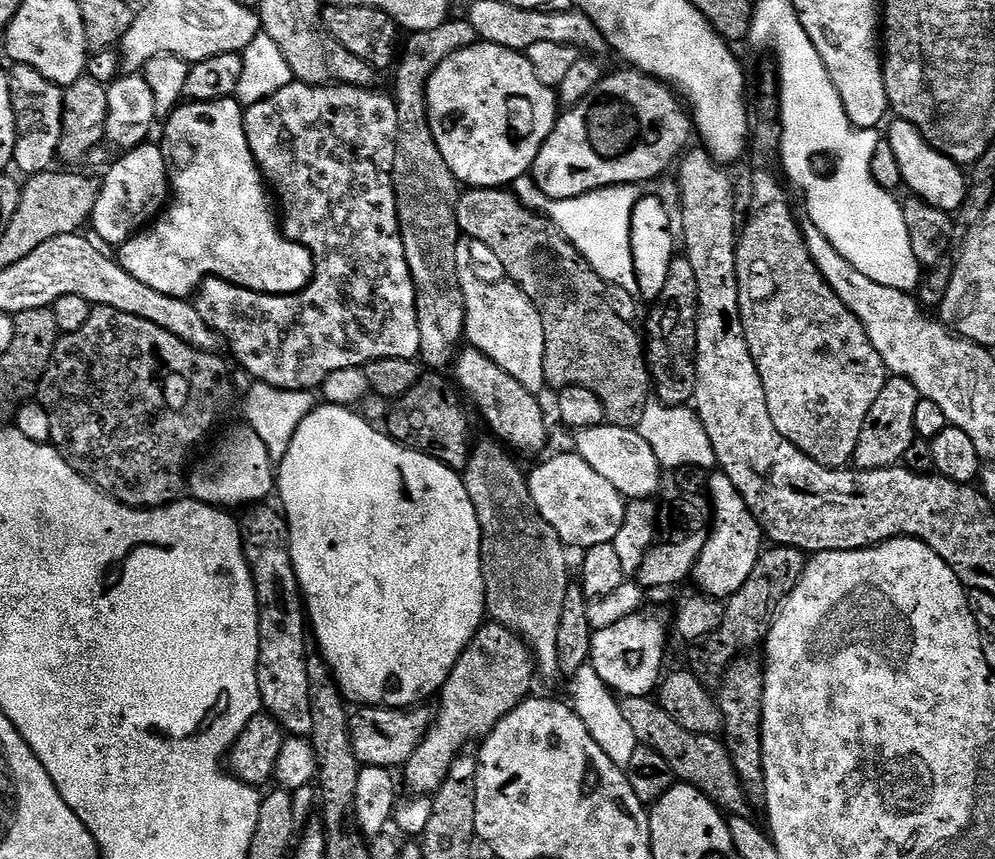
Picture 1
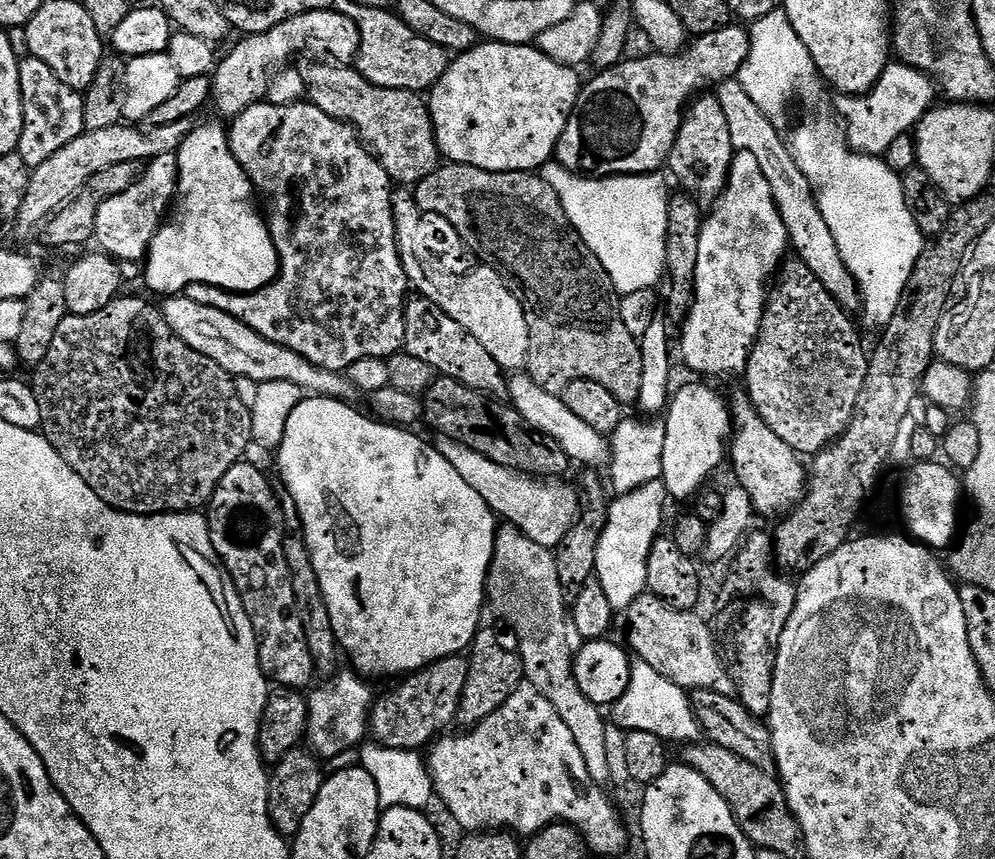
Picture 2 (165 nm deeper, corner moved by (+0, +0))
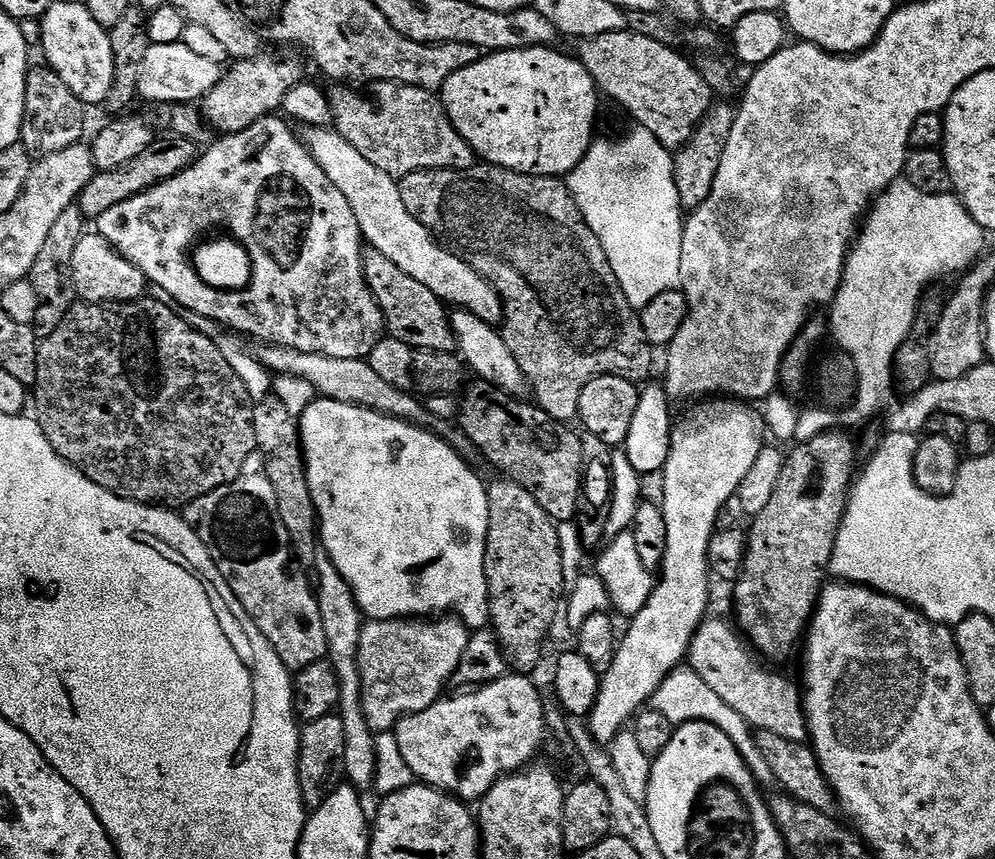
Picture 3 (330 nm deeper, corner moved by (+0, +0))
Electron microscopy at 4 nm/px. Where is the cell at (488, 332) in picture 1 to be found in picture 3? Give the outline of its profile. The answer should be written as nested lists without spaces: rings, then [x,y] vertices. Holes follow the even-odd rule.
[[[313,127],[306,136],[312,156],[320,163],[334,186],[345,194],[355,217],[358,218],[361,236],[367,245],[378,253],[385,254],[400,270],[417,279],[444,303],[469,312],[482,322],[493,326],[504,319],[504,302],[490,280],[485,280],[472,266],[447,247],[438,246],[434,234],[407,210],[399,181],[372,162],[363,158],[354,146],[344,143],[335,131],[327,127]]]

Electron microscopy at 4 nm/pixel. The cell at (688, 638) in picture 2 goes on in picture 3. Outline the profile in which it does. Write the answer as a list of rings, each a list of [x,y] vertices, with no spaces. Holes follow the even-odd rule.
[[[705,619],[688,644],[687,667],[698,674],[753,729],[778,734],[778,738],[789,740],[791,744],[805,743],[808,740],[808,728],[804,722],[801,689],[759,668],[752,661],[741,637],[733,632],[720,620]]]

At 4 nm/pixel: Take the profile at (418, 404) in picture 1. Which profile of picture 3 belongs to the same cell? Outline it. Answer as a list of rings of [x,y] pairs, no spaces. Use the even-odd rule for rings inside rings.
[[[469,383],[463,389],[459,397],[461,400],[458,417],[460,429],[466,434],[466,438],[470,438],[473,449],[477,453],[481,452],[500,471],[497,473],[530,490],[534,502],[538,502],[538,506],[546,510],[553,522],[575,521],[576,507],[580,501],[580,485],[586,467],[583,442],[568,429],[571,427],[565,421],[552,420],[550,414],[546,414],[535,403],[523,404],[513,393],[503,392],[492,384],[475,383]]]

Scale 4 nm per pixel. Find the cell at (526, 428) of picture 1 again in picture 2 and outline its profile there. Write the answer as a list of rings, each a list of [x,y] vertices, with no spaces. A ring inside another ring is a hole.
[[[423,298],[409,299],[404,305],[404,321],[406,334],[403,351],[434,366],[440,376],[449,376],[462,382],[462,386],[470,386],[470,390],[483,392],[489,398],[508,396],[509,377],[504,369],[494,362],[494,357],[487,352],[486,346],[482,346],[482,342],[478,342],[478,338],[474,338],[474,334],[458,326],[458,322],[454,322],[454,318],[450,318],[437,304]]]

